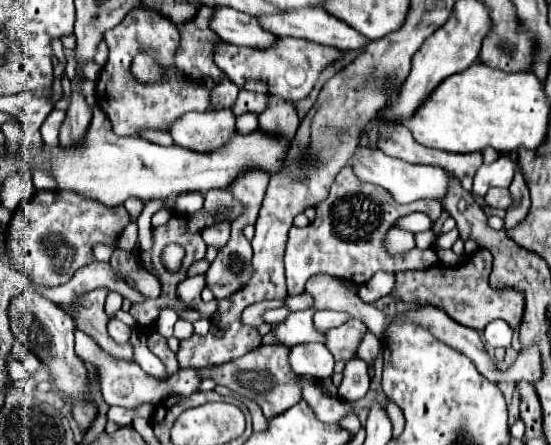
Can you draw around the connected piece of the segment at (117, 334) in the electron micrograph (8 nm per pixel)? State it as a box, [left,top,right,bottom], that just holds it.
[109,318,131,344]

